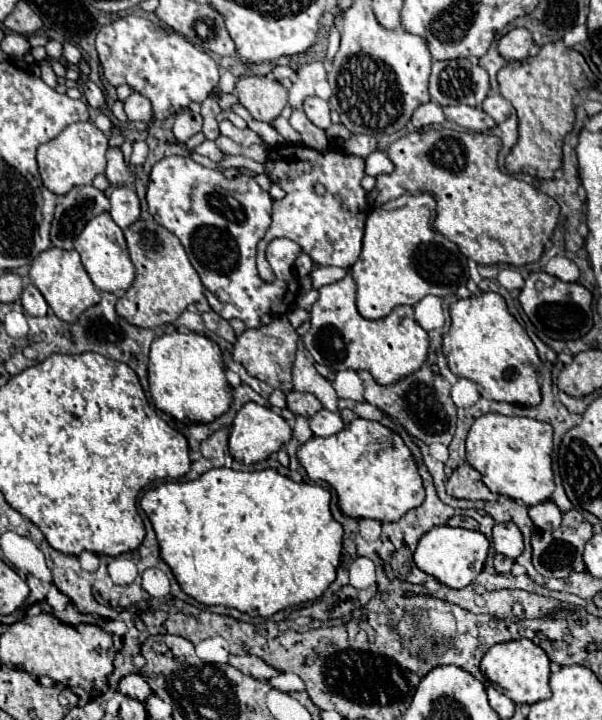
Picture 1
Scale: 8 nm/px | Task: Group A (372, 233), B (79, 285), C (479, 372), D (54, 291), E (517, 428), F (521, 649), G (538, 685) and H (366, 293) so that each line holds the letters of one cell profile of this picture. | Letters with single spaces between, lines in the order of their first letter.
A H
B D
C
E
F G

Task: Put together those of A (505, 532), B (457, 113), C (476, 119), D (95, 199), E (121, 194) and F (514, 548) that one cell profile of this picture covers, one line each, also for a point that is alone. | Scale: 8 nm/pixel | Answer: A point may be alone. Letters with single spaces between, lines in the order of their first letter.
A F
B C
D
E

